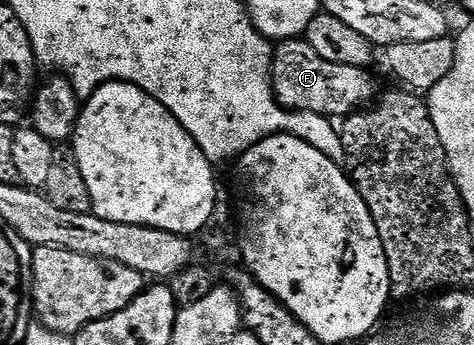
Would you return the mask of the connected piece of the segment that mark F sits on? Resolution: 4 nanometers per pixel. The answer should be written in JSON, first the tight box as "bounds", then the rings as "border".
{"bounds":[272,37,378,119],"border":[[[299,37],[279,42],[272,50],[272,86],[276,99],[285,109],[297,113],[317,113],[329,119],[344,119],[349,113],[371,106],[377,100],[378,92],[376,93],[376,81],[368,72],[367,68],[359,69],[326,59],[318,51],[314,51],[308,40]]]}

